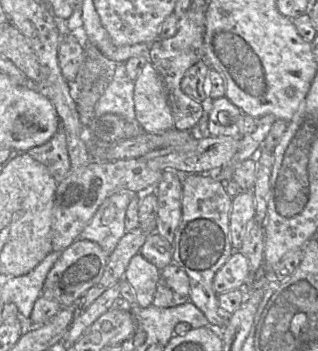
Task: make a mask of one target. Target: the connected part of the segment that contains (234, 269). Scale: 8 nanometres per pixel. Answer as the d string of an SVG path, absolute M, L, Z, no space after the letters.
M234 251L226 263L217 271L213 280L213 289L221 294L234 289L244 289L249 279L248 258Z

